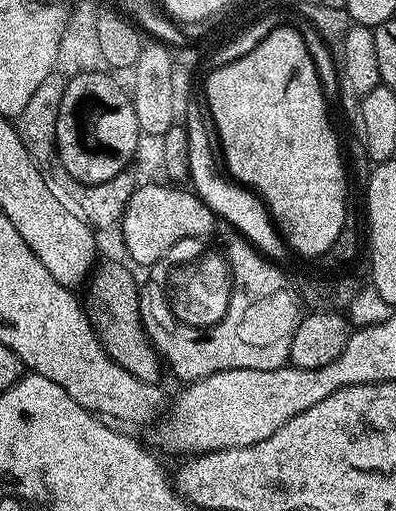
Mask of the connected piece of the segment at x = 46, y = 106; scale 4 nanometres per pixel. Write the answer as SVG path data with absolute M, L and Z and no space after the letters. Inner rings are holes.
M52 74L44 78L44 82L40 82L40 87L32 93L28 106L24 106L24 110L16 118L18 137L24 142L24 150L28 150L36 170L40 170L44 186L48 186L48 190L60 201L60 206L64 206L64 210L68 210L74 217L80 218L80 222L95 230L110 228L113 224L115 227L128 206L128 198L132 198L134 189L140 183L139 177L134 177L133 171L127 170L116 174L116 178L103 184L85 184L72 178L72 174L64 170L62 159L58 156L56 118L60 114L60 98L64 98L67 77L58 75Z

